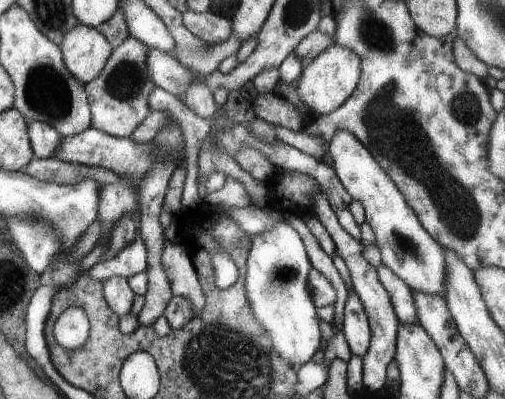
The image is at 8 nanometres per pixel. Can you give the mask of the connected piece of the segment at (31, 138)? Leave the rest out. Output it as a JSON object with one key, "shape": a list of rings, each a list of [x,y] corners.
{"shape":[[[26,117],[26,135],[33,157],[47,159],[53,156],[53,151],[63,137],[49,125]]]}

